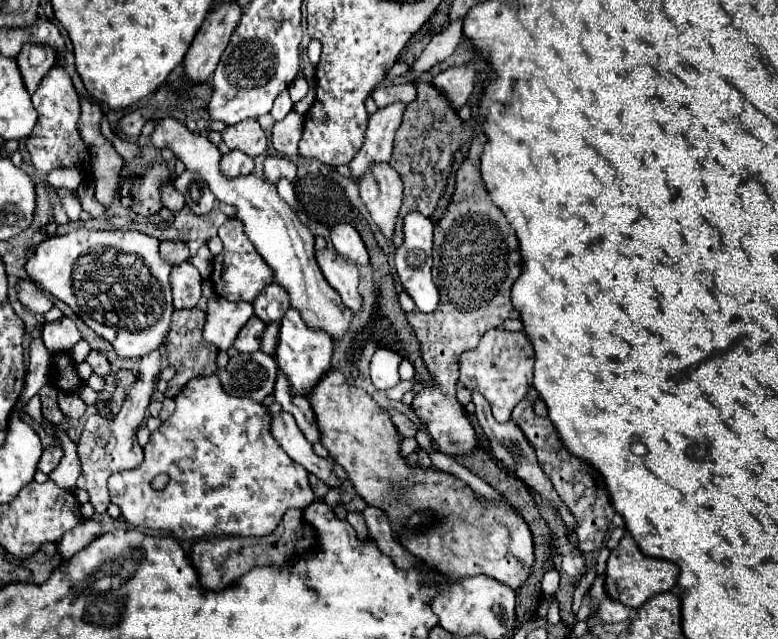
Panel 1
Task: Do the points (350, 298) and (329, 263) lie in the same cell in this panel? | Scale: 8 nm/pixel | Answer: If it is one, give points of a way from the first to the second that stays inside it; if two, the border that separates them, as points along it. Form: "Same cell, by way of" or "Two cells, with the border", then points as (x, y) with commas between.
Same cell, by way of (352, 291)

